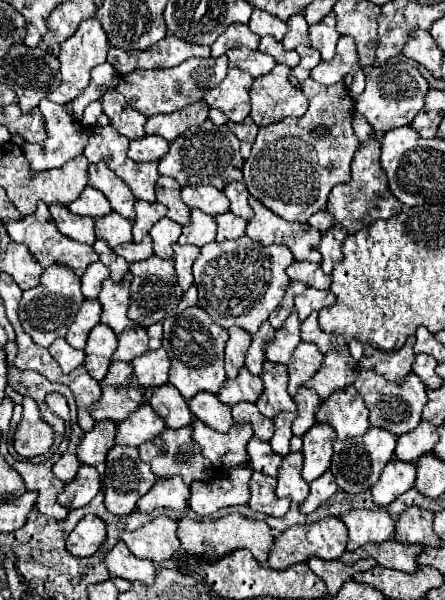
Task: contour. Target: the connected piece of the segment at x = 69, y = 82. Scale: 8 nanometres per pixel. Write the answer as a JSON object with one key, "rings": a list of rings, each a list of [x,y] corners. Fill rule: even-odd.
{"rings":[[[87,18],[85,22],[81,22],[81,28],[77,28],[77,32],[61,44],[59,62],[61,62],[63,82],[57,90],[53,90],[49,94],[49,100],[57,102],[57,104],[67,104],[73,98],[77,98],[85,90],[85,86],[89,86],[91,70],[107,60],[107,50],[109,50],[109,44],[107,44],[107,38],[105,38],[105,32],[103,32],[99,20],[97,18]]]}

